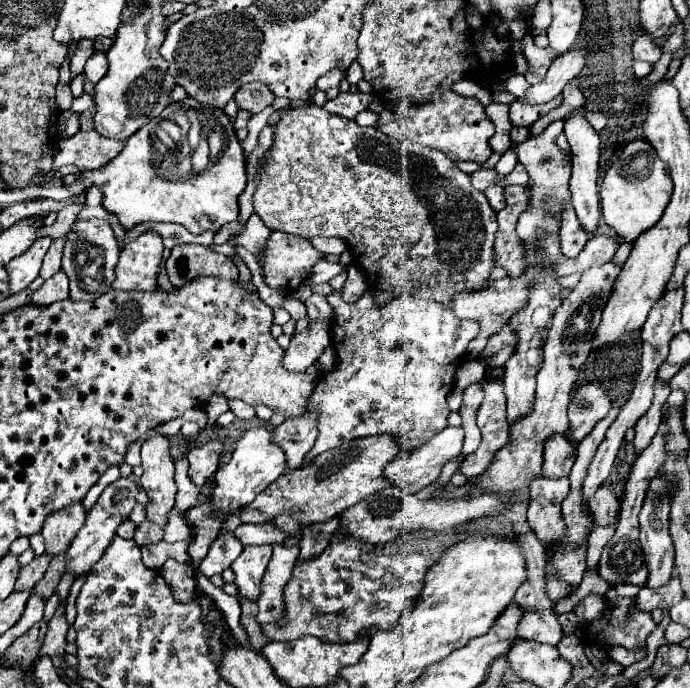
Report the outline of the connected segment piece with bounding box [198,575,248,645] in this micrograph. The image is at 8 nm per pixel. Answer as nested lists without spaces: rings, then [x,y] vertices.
[[[198,575],[198,585],[200,585],[210,597],[214,597],[218,609],[222,609],[222,613],[224,613],[230,629],[234,631],[236,639],[242,641],[242,645],[248,645],[248,641],[246,641],[246,631],[244,631],[244,627],[240,625],[240,603],[238,603],[238,599],[226,595],[222,589],[214,587],[214,585],[210,583],[210,579],[206,579],[206,577],[202,577],[202,575]]]

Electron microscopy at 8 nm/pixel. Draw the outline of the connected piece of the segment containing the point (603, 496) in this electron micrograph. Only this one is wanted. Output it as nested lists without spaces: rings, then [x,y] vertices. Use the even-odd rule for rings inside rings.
[[[602,485],[588,499],[588,505],[590,505],[592,513],[594,513],[594,523],[596,525],[608,525],[608,523],[614,523],[618,507],[620,507],[620,501],[618,501],[618,497],[608,487]]]

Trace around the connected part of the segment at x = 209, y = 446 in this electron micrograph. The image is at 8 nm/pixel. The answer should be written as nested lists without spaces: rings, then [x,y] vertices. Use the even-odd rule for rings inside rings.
[[[212,439],[212,441],[206,441],[206,443],[190,449],[190,453],[188,453],[188,461],[190,461],[188,477],[196,487],[206,485],[208,479],[216,473],[218,465],[220,465],[222,451],[224,451],[224,443],[220,439]]]

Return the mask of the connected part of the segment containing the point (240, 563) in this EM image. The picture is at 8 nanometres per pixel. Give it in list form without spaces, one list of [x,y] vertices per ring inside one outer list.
[[[250,545],[244,547],[240,557],[232,563],[232,571],[236,575],[238,597],[248,601],[258,601],[262,589],[262,577],[272,557],[270,545]]]

